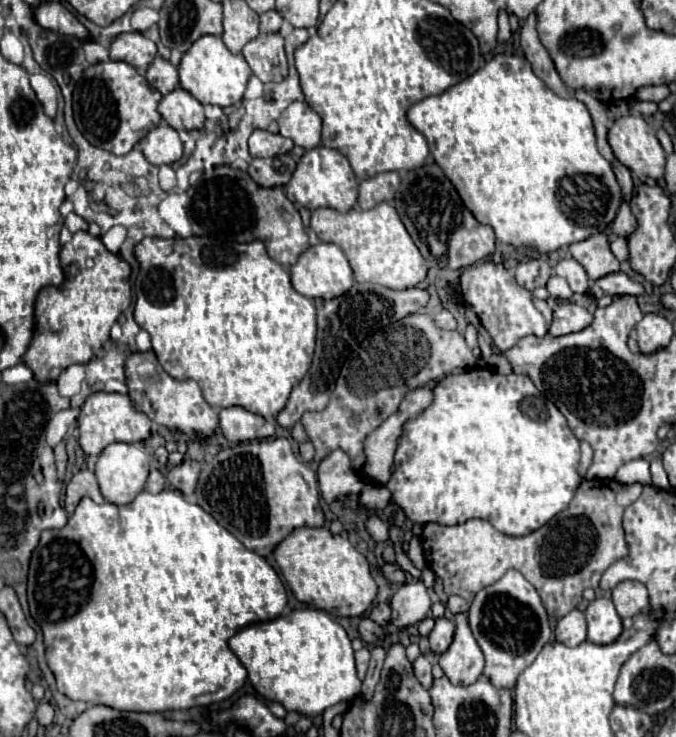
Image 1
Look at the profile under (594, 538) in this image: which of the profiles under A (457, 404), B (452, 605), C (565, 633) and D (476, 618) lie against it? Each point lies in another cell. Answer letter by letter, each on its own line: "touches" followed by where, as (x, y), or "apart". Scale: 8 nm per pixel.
A: touches (501, 531)
B: touches (459, 596)
C: touches (567, 613)
D: touches (525, 579)

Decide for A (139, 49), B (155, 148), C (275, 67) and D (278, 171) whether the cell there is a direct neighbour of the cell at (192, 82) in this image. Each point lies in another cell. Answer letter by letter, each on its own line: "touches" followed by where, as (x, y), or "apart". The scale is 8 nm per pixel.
A: apart
B: apart
C: touches (244, 58)
D: apart

